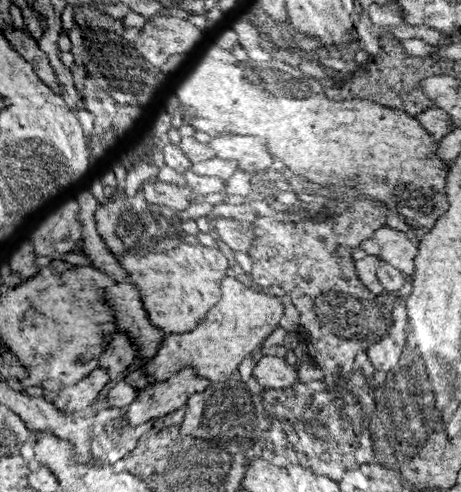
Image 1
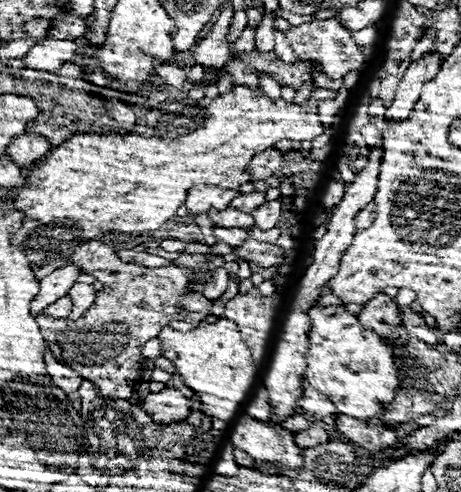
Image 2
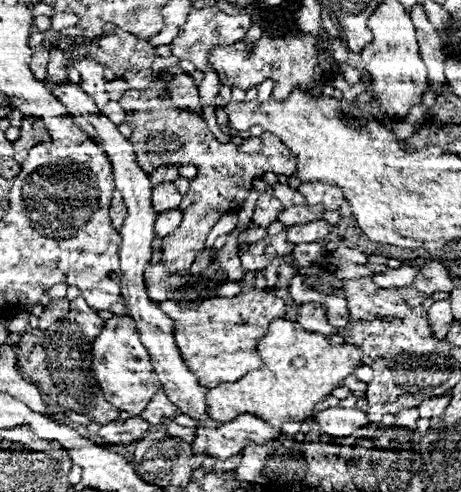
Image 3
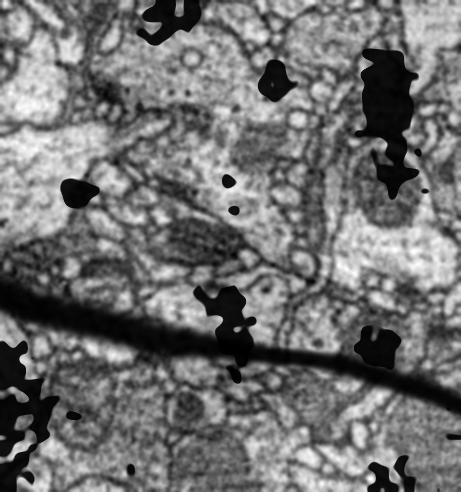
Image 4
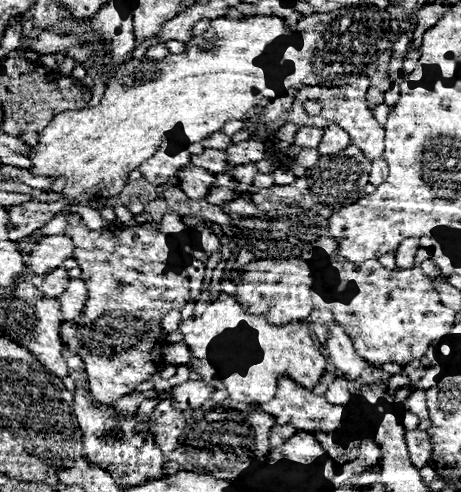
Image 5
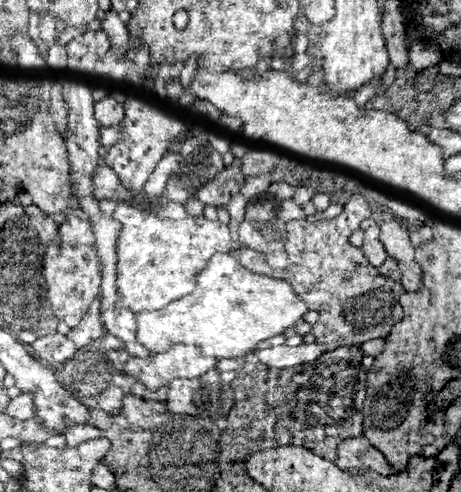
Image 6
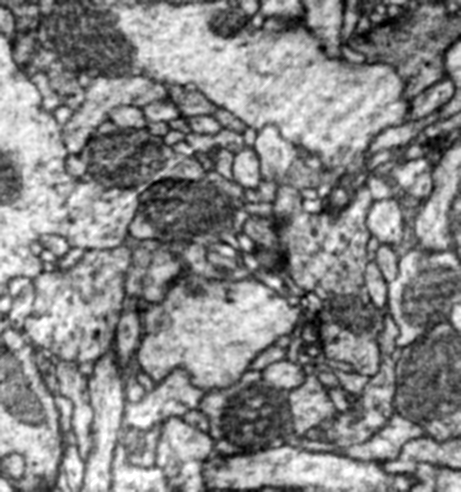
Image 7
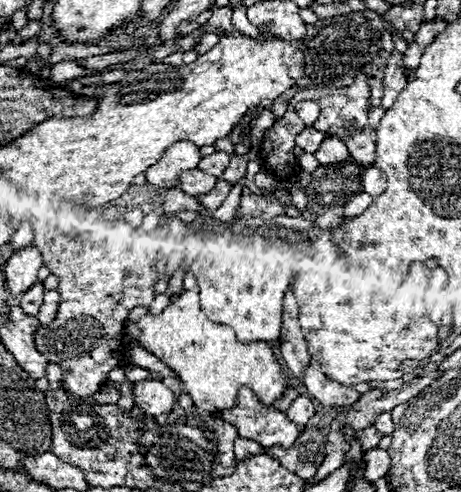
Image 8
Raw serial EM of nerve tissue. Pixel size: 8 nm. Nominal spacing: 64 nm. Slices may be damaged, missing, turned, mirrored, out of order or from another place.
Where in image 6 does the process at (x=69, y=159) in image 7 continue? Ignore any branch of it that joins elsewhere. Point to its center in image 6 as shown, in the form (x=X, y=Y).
(x=60, y=111)

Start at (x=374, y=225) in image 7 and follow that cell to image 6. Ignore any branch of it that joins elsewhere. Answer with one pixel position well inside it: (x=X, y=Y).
(x=395, y=243)

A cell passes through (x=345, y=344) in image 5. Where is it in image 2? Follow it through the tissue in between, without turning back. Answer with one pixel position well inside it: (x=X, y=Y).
(x=363, y=434)

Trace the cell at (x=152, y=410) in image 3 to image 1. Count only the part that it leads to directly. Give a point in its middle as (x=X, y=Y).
(x=120, y=356)

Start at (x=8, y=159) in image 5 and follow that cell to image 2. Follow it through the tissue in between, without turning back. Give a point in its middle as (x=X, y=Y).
(x=30, y=148)

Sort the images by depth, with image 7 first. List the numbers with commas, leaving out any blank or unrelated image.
7, 5, 8, 1, 2, 3, 6, 4

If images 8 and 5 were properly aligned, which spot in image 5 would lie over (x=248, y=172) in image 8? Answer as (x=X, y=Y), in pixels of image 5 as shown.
(x=246, y=169)

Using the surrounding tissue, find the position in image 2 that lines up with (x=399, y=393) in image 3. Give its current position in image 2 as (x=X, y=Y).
(x=105, y=368)

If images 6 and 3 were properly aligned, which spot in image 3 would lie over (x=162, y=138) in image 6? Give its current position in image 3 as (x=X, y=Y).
(x=210, y=222)

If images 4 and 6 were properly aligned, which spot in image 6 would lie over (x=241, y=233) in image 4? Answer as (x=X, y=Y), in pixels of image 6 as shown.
(x=158, y=161)

